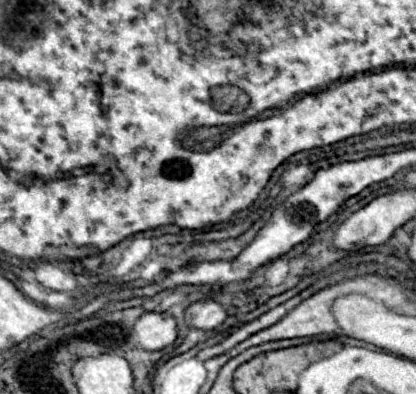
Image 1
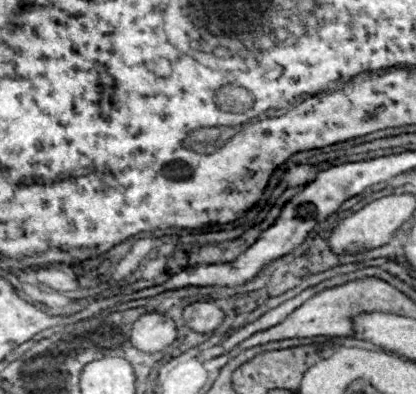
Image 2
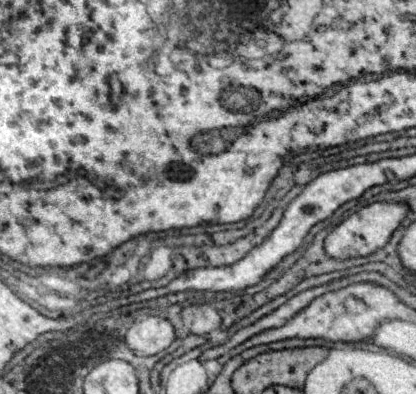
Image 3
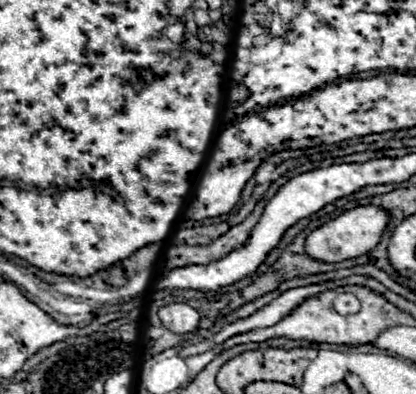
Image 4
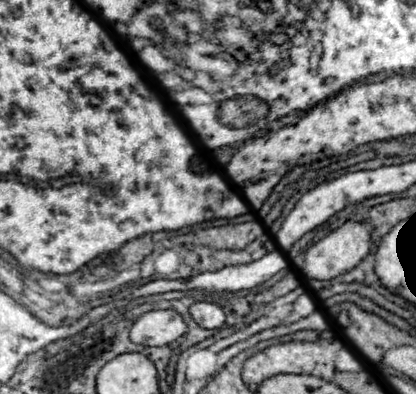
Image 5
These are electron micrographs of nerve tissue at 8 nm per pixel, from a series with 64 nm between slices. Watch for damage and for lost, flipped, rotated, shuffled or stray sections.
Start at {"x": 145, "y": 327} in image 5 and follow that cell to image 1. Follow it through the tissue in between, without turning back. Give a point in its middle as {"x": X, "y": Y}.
{"x": 155, "y": 331}

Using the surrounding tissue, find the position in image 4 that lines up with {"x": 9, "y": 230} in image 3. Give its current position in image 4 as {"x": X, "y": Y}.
{"x": 23, "y": 233}

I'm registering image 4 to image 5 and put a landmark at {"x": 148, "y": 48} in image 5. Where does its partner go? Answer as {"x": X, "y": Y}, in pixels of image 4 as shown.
{"x": 193, "y": 40}

